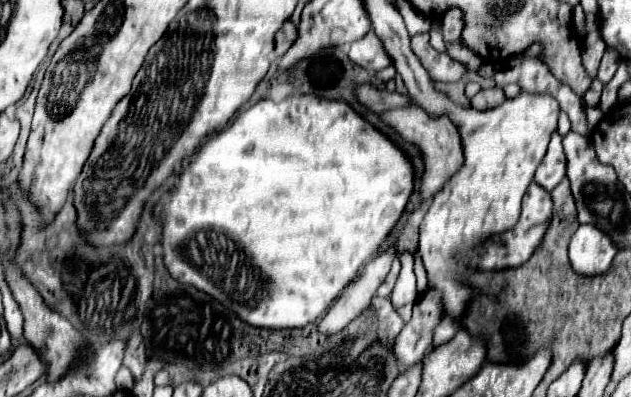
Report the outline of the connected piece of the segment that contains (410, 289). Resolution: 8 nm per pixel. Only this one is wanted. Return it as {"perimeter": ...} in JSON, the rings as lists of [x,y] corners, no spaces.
{"perimeter":[[[411,253],[401,255],[401,273],[391,293],[393,307],[401,307],[405,303],[415,303],[417,289],[415,289],[415,271],[413,271],[415,259]]]}

